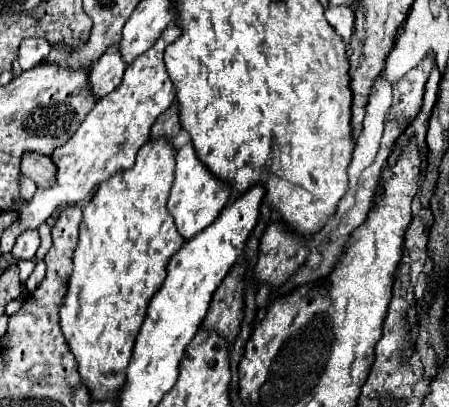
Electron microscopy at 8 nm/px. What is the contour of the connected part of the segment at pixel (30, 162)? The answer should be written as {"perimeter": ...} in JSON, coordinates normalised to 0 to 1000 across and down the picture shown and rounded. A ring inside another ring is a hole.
{"perimeter":[[[58,373],[49,383],[49,423],[58,432],[67,432],[85,457],[107,457],[107,447],[116,447],[116,393],[111,383],[94,383],[80,373]]]}

